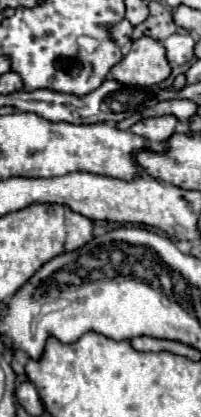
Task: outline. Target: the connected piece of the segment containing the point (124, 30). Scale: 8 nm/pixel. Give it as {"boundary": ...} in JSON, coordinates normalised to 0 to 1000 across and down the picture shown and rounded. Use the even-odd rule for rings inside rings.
{"boundary":[[[607,48],[607,53],[587,53],[577,62],[557,62],[547,82],[557,82],[557,91],[577,96],[577,106],[587,106],[587,110],[617,110],[617,106],[637,106],[637,101],[647,101],[657,72],[667,72],[667,62],[657,62],[637,48]]]}

